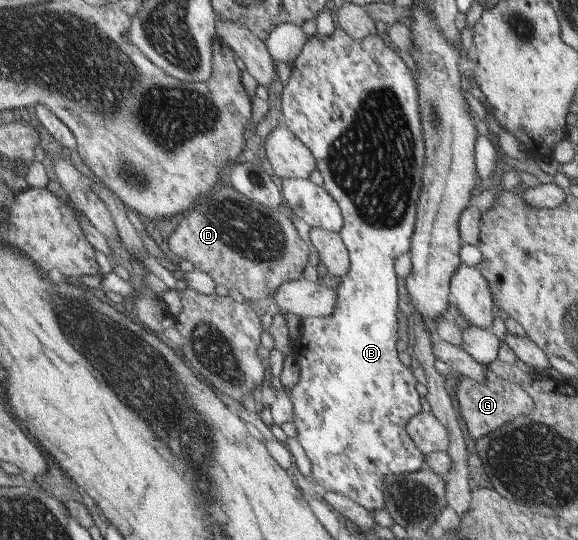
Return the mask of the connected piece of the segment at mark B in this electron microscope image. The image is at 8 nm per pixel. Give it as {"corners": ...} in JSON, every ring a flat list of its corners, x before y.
{"corners":[[341,27,336,28,331,34,322,38,314,35,307,37,301,47,297,58,288,65,290,74,287,84,281,91,281,116,283,124,299,138,301,142,311,151,311,156,315,159,316,169,319,171,323,181,325,192,338,204,342,216,342,225,338,233,345,245,350,267,348,273,342,277,334,290,334,306,332,313,325,317,304,317,300,322,300,338,295,340,288,353,292,361,297,365,297,382,289,389,288,399,292,404,292,417,296,432,297,442,307,455,310,462,309,483,318,492,337,493,341,497,352,500,367,512,373,512,384,508,384,480,387,475,411,474,424,468,421,451,414,445,410,435,406,433,405,426,411,417,422,411,419,405,419,398,415,392,415,378,413,374,401,366,397,360,397,350,395,350,395,306,397,306,397,289,395,287,395,275,393,271,393,260,399,254,406,253,410,247,411,235,416,219,416,204,421,190,421,174,423,174,423,140,421,140,421,101,418,98,417,78,409,72,409,68,403,64,401,56,385,44,377,33,369,36,354,39]]}

